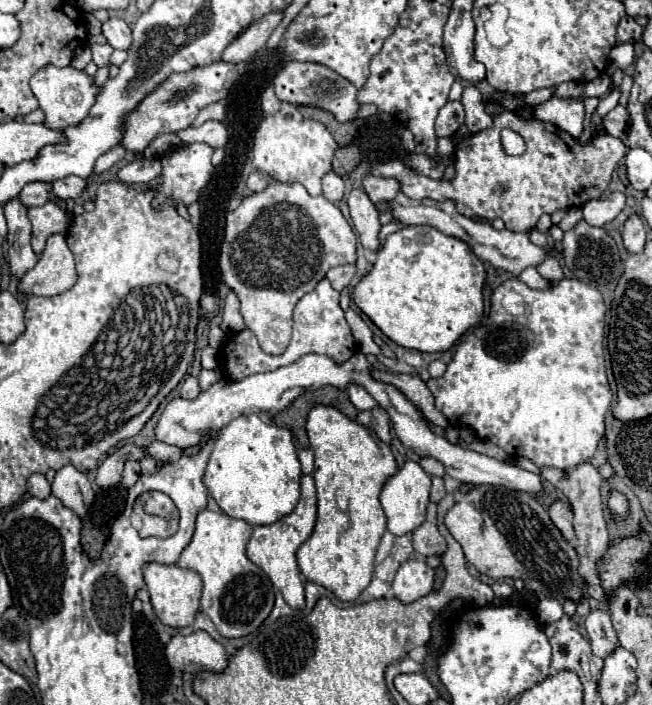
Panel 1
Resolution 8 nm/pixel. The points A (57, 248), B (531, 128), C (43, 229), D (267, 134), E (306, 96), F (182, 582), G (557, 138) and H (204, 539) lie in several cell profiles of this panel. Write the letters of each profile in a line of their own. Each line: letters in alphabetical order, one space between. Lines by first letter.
A
B G
C
D
E
F
H

